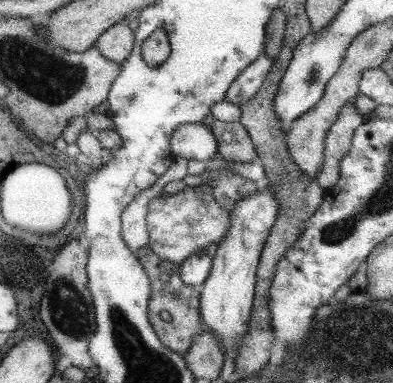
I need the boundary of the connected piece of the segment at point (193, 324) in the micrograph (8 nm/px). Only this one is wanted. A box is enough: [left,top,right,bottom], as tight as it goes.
[136,245,201,355]

